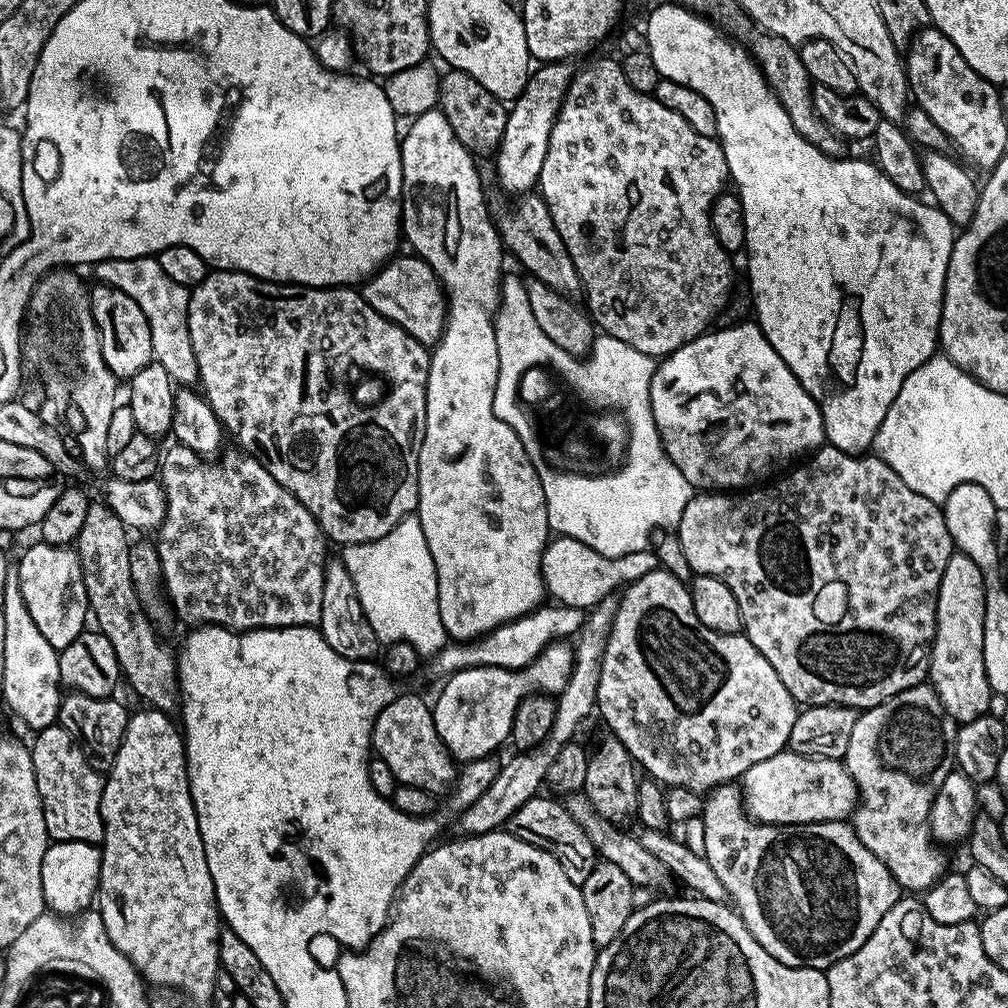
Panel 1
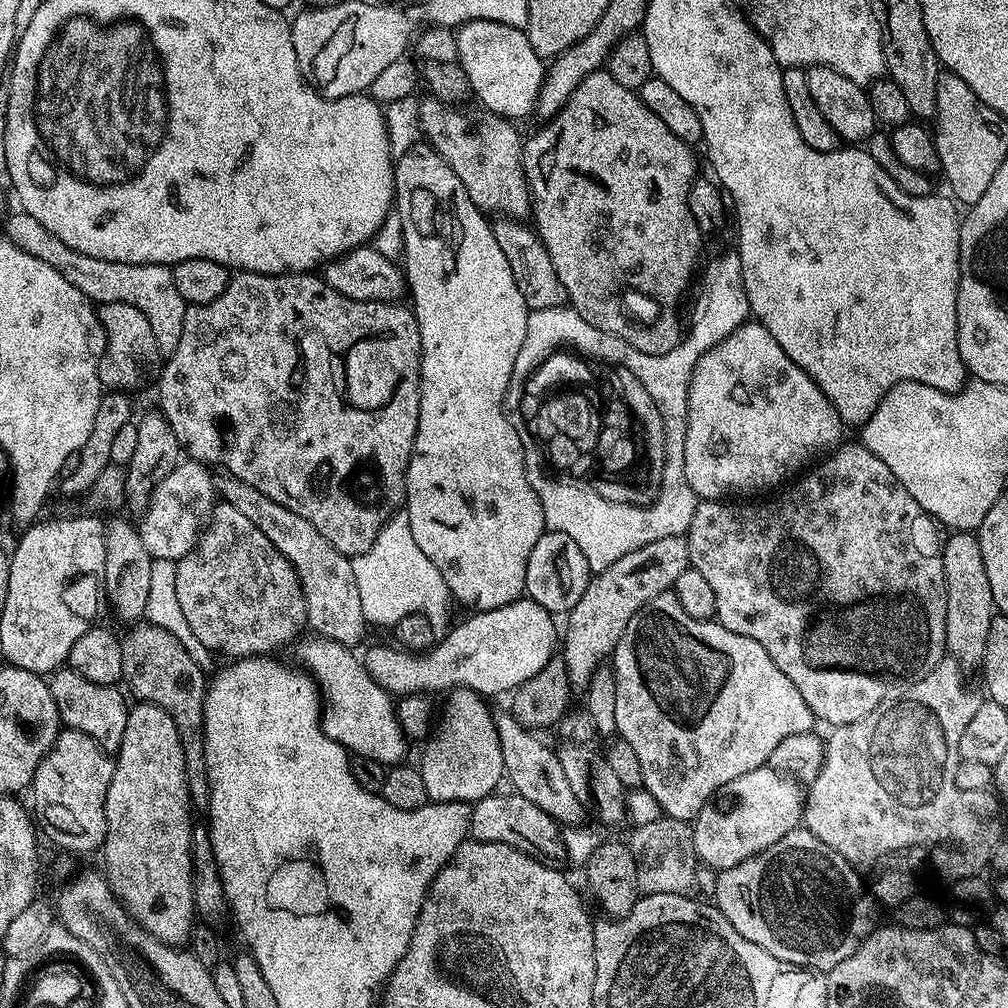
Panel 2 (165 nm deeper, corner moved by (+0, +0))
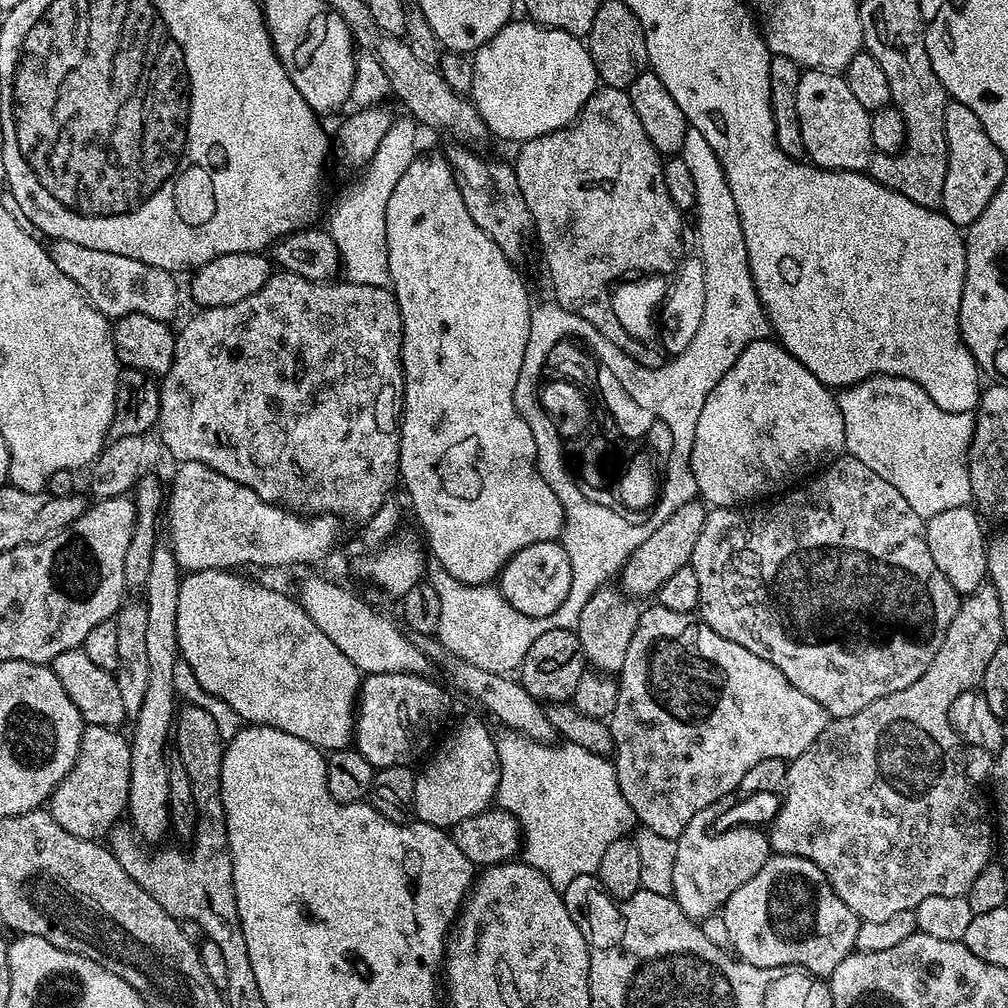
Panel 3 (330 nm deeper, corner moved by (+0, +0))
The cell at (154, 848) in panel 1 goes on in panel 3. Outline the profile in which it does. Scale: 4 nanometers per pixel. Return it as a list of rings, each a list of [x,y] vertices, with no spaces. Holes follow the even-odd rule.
[[[157,543],[156,549],[154,550],[154,558],[150,562],[150,578],[146,578],[146,586],[142,589],[142,602],[146,606],[146,651],[150,658],[150,679],[148,685],[146,685],[146,698],[142,700],[142,710],[138,712],[134,718],[136,724],[130,731],[130,743],[132,745],[132,758],[130,762],[130,790],[128,791],[128,806],[126,809],[127,815],[132,815],[132,821],[130,821],[131,827],[134,829],[137,836],[140,837],[141,841],[147,842],[149,845],[156,846],[160,839],[164,835],[170,832],[170,821],[168,812],[168,763],[170,759],[170,737],[174,732],[174,721],[178,715],[178,697],[176,694],[176,687],[174,686],[174,666],[180,657],[180,646],[178,644],[178,590],[180,589],[180,581],[182,579],[182,569],[176,560],[176,555],[172,553],[171,547],[167,543]]]

